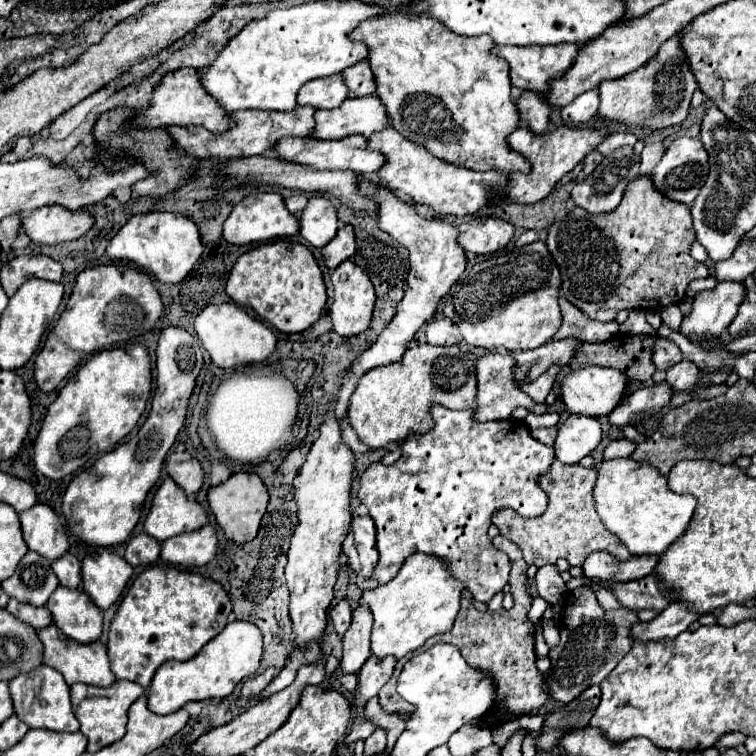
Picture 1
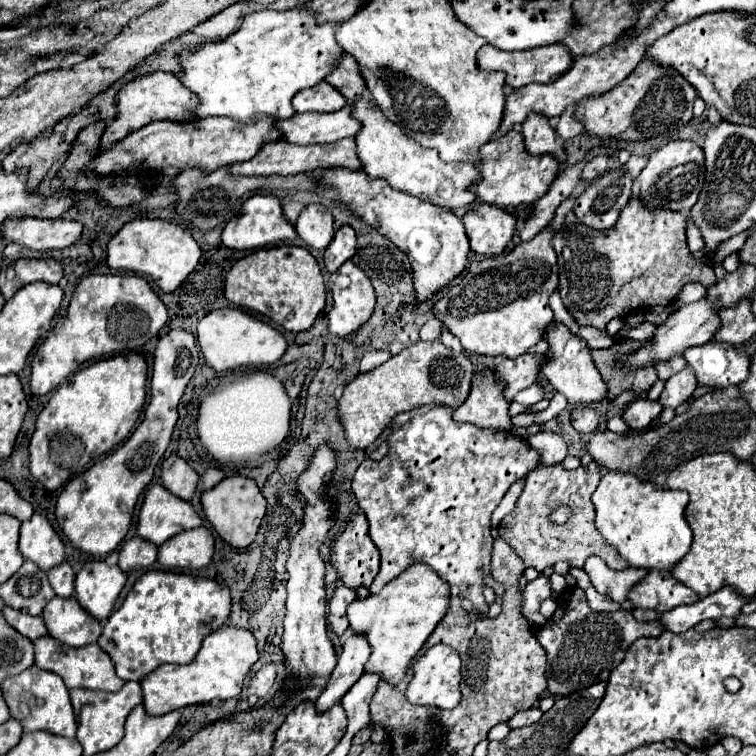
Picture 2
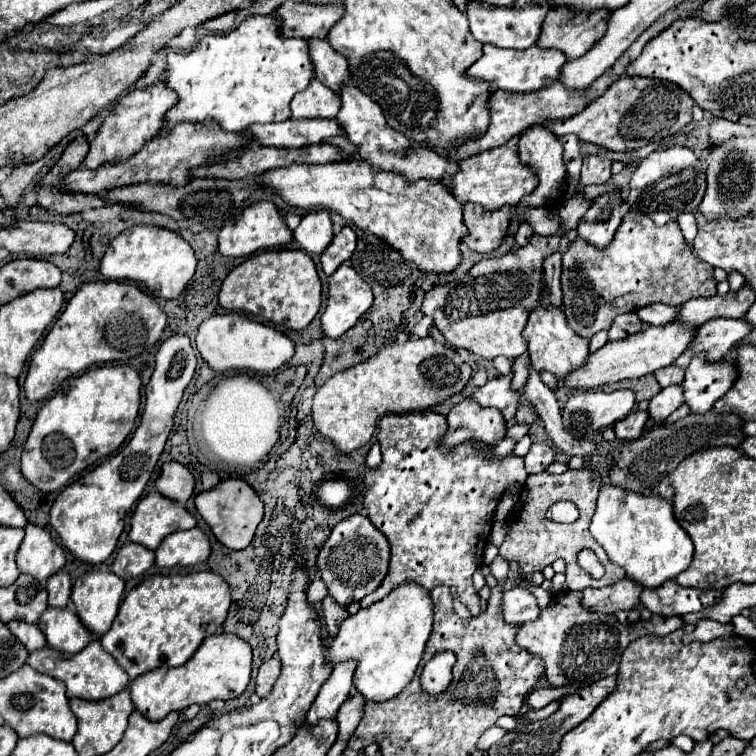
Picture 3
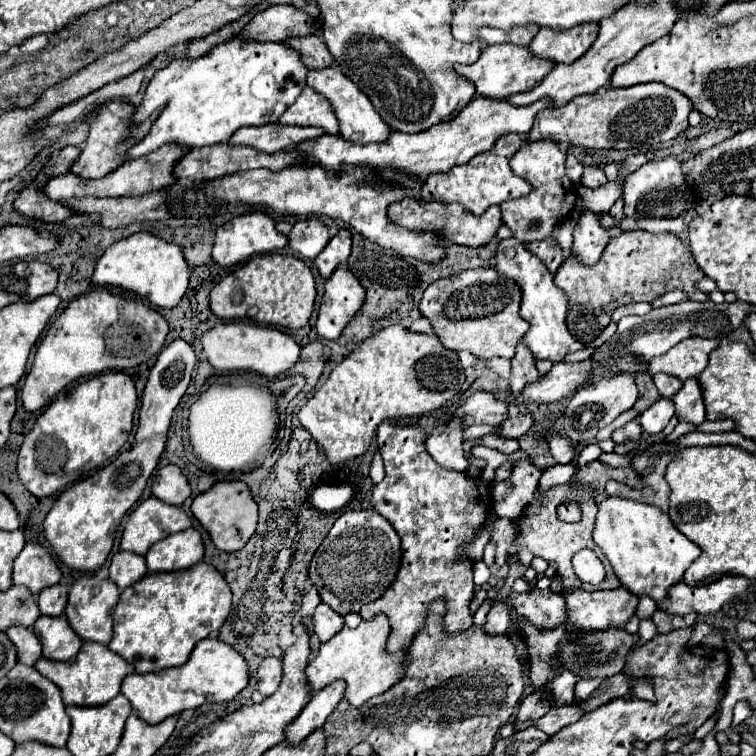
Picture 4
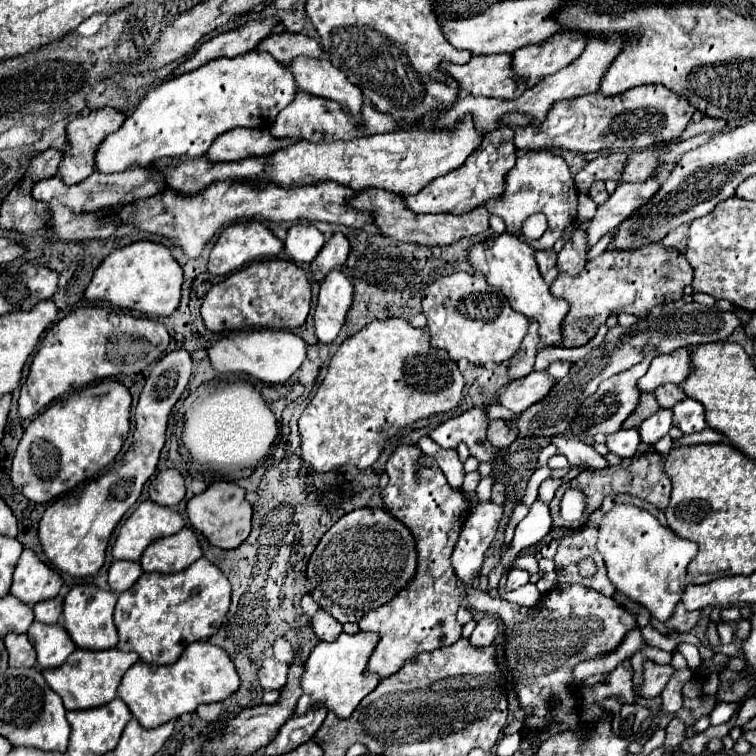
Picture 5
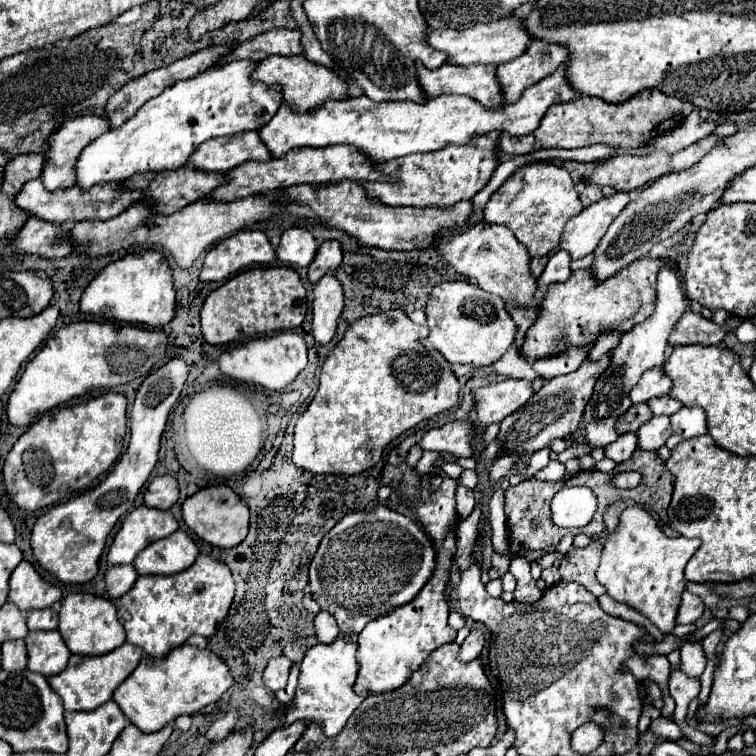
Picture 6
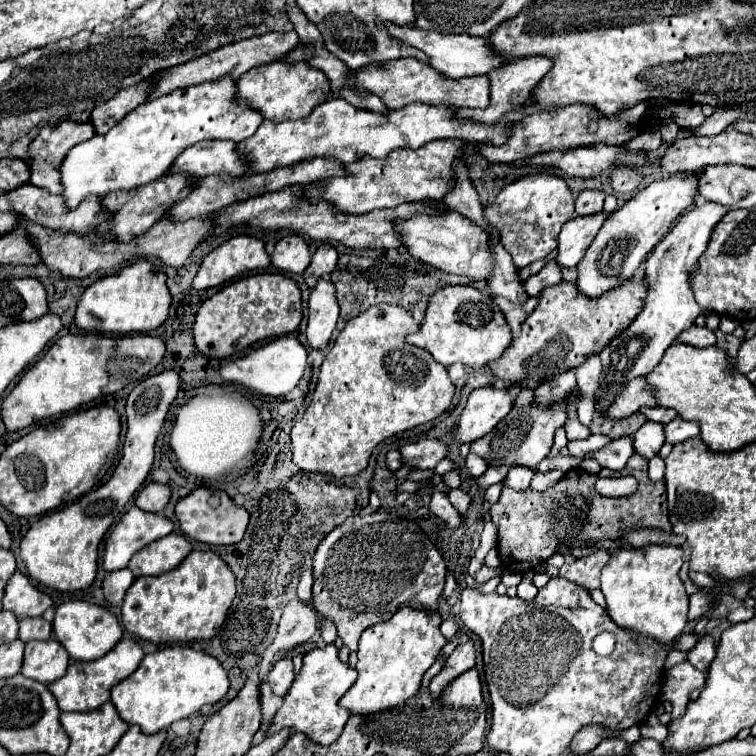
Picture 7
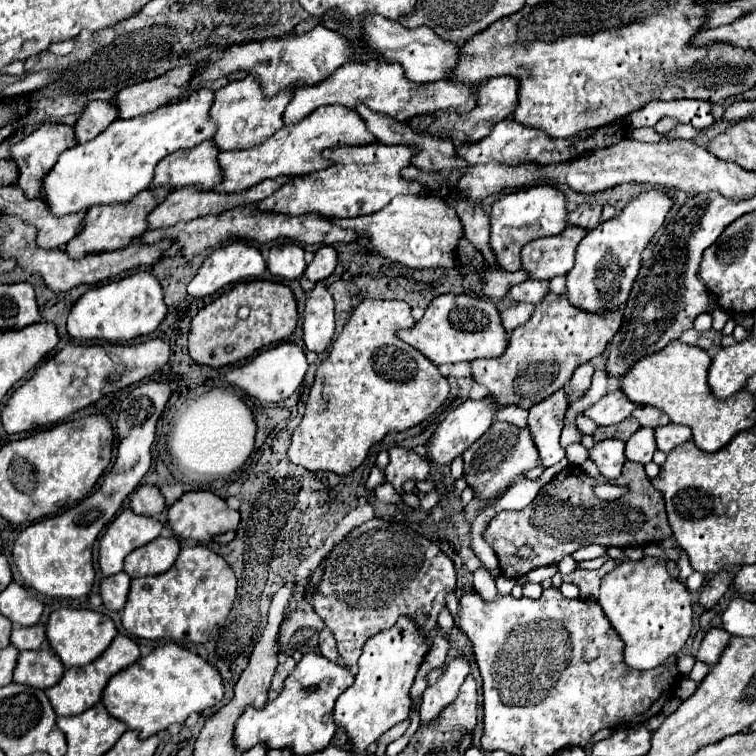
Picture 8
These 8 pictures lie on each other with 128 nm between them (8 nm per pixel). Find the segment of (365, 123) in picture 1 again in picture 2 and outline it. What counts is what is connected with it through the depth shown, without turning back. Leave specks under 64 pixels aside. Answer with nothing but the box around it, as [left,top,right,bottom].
[278,102,362,144]

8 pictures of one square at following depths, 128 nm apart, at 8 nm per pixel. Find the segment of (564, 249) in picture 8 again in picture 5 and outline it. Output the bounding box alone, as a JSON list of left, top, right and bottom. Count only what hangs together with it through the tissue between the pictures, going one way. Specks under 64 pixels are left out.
[576,176,660,246]

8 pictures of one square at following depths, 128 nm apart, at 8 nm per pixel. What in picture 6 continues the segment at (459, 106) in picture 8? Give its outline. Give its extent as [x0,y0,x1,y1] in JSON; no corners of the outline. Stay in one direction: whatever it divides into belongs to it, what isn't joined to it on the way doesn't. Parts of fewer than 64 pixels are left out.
[416,62,502,108]

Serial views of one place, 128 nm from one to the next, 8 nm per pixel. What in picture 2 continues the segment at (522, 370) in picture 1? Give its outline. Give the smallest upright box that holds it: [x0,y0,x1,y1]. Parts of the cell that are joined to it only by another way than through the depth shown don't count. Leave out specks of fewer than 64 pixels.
[515,383,544,405]

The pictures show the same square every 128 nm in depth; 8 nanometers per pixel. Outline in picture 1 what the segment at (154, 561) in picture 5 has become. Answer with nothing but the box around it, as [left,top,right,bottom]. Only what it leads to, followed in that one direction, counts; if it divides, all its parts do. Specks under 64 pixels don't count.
[162,526,218,566]

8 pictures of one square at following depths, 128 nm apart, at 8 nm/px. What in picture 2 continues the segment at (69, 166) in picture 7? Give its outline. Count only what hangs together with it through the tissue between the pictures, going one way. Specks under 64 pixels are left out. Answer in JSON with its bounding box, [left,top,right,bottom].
[178,8,344,122]

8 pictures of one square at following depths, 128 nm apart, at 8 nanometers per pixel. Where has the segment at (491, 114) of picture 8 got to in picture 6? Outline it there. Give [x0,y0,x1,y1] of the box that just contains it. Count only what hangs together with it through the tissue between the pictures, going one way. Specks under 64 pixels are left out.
[498,40,570,104]

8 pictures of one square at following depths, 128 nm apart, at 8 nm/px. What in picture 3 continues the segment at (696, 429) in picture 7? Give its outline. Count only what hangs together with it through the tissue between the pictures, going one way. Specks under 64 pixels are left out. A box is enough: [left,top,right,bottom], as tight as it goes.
[684,354,736,412]

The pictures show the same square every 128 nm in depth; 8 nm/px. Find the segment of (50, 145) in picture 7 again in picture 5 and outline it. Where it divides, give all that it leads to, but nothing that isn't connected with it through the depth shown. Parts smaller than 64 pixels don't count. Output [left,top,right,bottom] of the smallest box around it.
[58,108,126,184]

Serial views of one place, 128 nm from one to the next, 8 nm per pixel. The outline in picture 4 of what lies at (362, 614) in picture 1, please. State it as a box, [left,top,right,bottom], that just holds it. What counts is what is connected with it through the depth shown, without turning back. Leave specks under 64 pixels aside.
[286,680,342,744]

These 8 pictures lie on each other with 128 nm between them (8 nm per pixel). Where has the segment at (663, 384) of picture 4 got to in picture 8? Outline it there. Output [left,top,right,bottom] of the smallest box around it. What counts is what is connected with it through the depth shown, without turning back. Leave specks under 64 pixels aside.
[632,406,670,428]

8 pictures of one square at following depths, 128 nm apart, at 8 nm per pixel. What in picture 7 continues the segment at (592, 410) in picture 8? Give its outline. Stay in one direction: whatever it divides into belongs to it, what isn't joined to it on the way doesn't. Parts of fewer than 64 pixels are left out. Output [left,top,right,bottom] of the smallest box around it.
[606,378,656,418]

